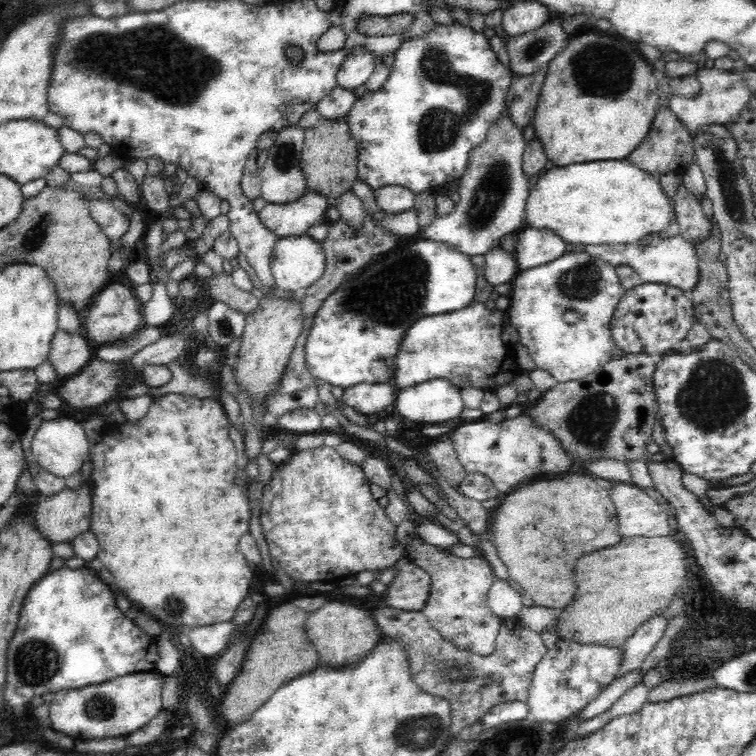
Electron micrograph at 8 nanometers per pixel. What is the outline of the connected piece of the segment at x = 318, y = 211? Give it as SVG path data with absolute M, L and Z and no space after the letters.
M307 191L302 198L287 205L268 203L257 213L262 225L278 238L300 236L316 224L324 223L325 212L331 206L328 197Z

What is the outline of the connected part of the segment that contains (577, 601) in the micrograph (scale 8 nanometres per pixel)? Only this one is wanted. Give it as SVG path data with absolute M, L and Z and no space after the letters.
M670 535L657 537L624 538L620 544L586 554L576 562L576 582L578 592L564 610L558 610L556 630L561 639L578 643L602 644L602 646L622 646L634 634L638 626L644 624L650 616L664 612L666 606L676 598L682 586L688 585L691 578L686 568L686 551L681 540Z

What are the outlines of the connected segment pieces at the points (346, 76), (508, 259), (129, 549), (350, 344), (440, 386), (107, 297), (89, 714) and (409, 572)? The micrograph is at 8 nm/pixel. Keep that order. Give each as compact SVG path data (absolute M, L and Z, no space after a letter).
M358 48L352 50L344 62L342 62L339 71L337 72L337 83L344 90L356 90L362 84L366 84L370 78L370 74L376 68L374 59L376 56L371 54L369 50Z
M498 245L483 255L485 256L484 276L493 288L498 284L512 283L513 278L520 271L514 253Z
M164 394L160 397L153 397L147 414L135 422L127 420L123 423L113 423L111 421L107 421L105 427L103 427L101 430L100 435L102 438L100 438L100 442L92 444L88 454L90 457L90 462L92 463L91 477L89 481L93 486L93 497L91 498L91 525L89 530L91 530L99 540L99 551L97 554L98 560L102 562L102 566L104 566L106 570L110 570L110 572L114 574L114 586L116 586L116 588L118 588L118 590L120 590L124 596L128 596L128 600L132 600L132 602L140 604L144 610L148 610L148 612L150 612L150 614L154 614L158 620L162 620L160 623L163 627L188 627L188 630L190 630L197 629L199 626L210 626L213 624L218 624L219 622L229 621L231 618L234 618L234 612L236 612L236 608L240 606L240 602L246 598L249 584L252 582L252 578L254 578L253 566L250 568L250 566L248 566L249 562L244 560L242 552L238 552L238 548L240 548L240 546L238 546L238 540L240 540L240 536L244 536L246 532L249 532L248 526L250 526L251 521L251 508L246 492L247 487L236 483L236 471L239 468L238 464L236 463L236 446L234 446L234 442L232 442L230 436L228 436L229 424L229 417L227 416L227 413L225 412L224 407L220 401L199 400L186 394Z
M424 239L410 246L404 245L404 248L393 248L384 260L368 265L360 276L342 282L322 302L306 337L306 368L314 378L343 389L362 383L392 383L396 370L396 350L400 349L406 329L422 317L451 313L470 306L478 284L476 267L468 255L442 242Z
M443 378L399 389L395 405L404 418L426 424L442 424L460 418L465 408L461 389Z
M119 282L108 283L88 306L88 314L81 330L94 349L104 344L128 340L132 334L145 326L142 308L143 304L135 296L133 288Z
M144 671L72 690L58 690L50 702L50 728L78 740L128 736L146 726L163 710L160 692L164 678L161 673Z
M407 556L395 562L390 570L395 571L395 579L385 589L384 600L386 600L386 606L398 610L422 611L429 597L431 587L430 575L417 564L411 563Z

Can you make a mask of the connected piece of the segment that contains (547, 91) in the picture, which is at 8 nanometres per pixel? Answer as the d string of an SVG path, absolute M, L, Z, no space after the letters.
M579 31L570 36L567 45L546 66L546 78L535 115L531 123L543 146L546 159L556 167L571 163L595 162L596 160L623 160L638 148L650 132L656 110L659 108L657 74L635 46L619 35L598 36Z

